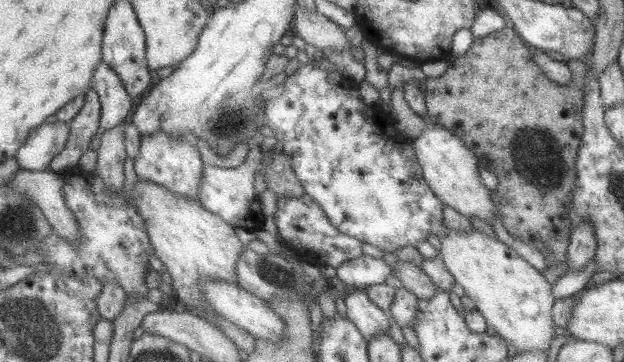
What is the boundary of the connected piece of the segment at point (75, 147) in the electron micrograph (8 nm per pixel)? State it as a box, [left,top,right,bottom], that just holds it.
[52,87,102,173]

